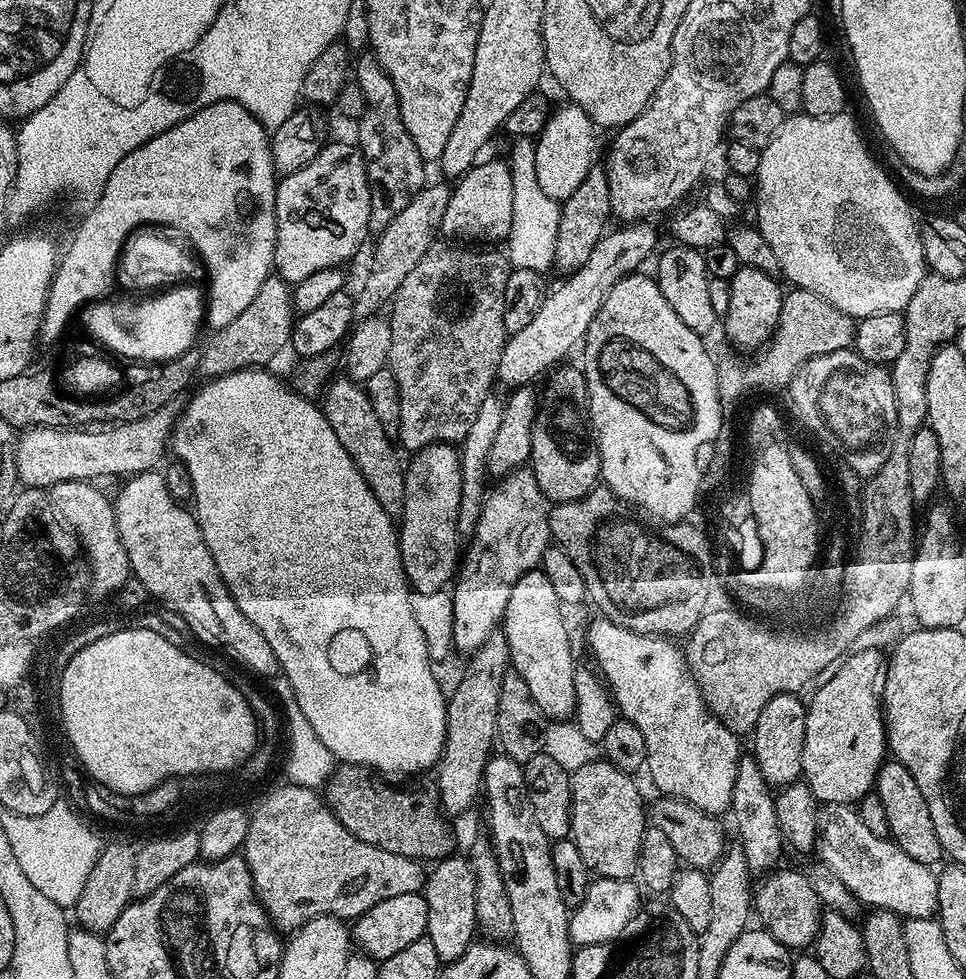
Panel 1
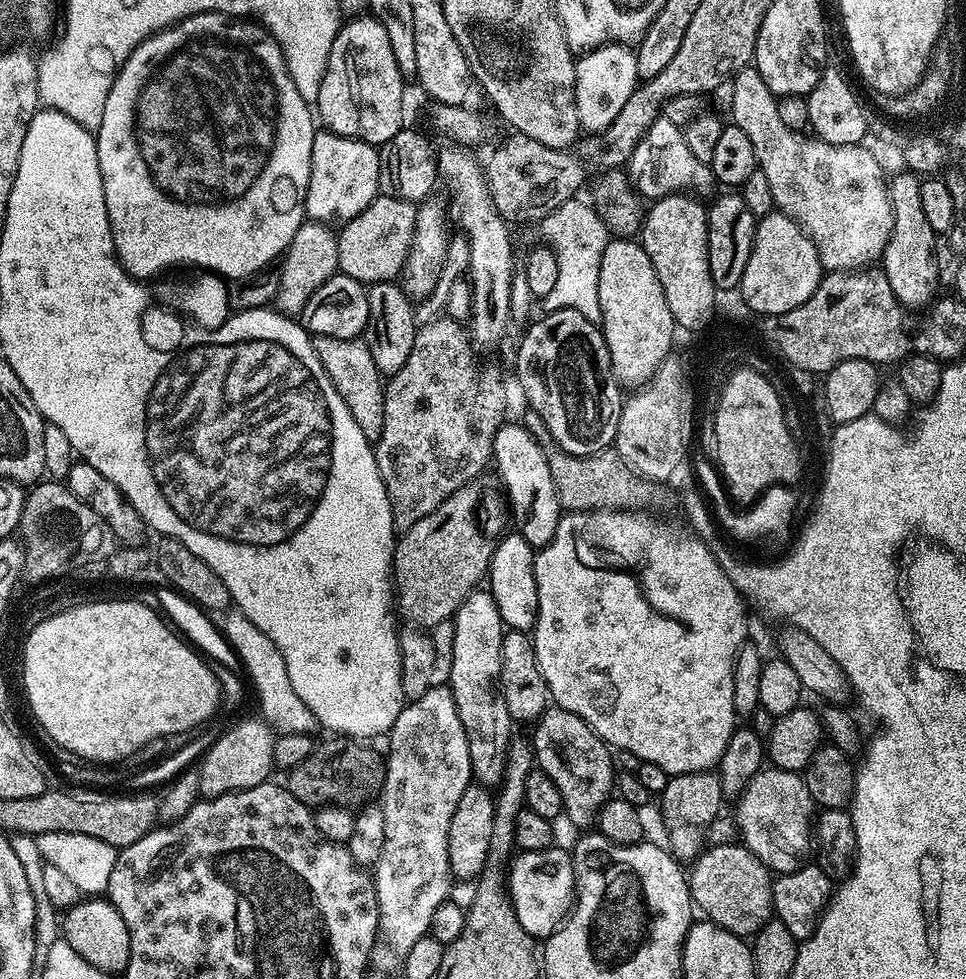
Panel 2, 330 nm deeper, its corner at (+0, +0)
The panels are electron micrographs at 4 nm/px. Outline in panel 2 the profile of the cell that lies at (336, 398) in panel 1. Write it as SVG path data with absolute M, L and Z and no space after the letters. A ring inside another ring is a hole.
M317 336L312 341L314 350L342 402L350 410L354 422L358 422L358 430L366 434L370 442L379 440L384 425L384 386L382 373L378 366L374 366L374 358L370 355L370 350L363 339L357 338L326 338Z

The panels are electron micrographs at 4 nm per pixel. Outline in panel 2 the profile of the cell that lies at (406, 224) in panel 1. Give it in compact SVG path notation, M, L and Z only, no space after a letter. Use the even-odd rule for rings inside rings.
M512 132L484 165L492 205L508 224L538 224L564 201L573 199L584 180L585 163L565 149L543 146L521 132Z

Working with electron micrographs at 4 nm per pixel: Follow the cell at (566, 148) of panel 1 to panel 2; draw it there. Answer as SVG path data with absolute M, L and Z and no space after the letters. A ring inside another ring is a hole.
M603 44L585 52L576 60L576 115L585 133L605 131L638 85L636 54L622 44Z

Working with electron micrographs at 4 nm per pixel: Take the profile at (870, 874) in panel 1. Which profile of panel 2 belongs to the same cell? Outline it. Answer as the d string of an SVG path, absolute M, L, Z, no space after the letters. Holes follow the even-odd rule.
M775 766L761 767L760 773L740 793L738 803L734 817L744 847L749 848L773 874L793 872L801 867L800 856L807 852L809 855L814 844L814 803L803 775Z

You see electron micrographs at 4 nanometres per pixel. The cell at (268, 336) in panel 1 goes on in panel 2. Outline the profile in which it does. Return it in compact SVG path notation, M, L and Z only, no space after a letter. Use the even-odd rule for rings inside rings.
M305 222L301 224L294 238L288 244L288 249L282 253L278 264L280 281L278 294L274 301L275 311L285 316L299 317L303 313L306 302L310 302L310 294L322 286L330 277L338 272L338 242L337 233L329 225Z

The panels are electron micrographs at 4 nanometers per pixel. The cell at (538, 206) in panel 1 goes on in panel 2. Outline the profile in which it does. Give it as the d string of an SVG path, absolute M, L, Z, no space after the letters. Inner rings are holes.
M573 198L562 202L548 217L540 221L538 229L544 235L543 243L551 248L558 260L558 282L550 294L542 298L543 307L549 312L559 308L573 308L590 322L599 325L600 303L598 302L598 266L602 266L602 250L610 239L608 228L591 203Z

